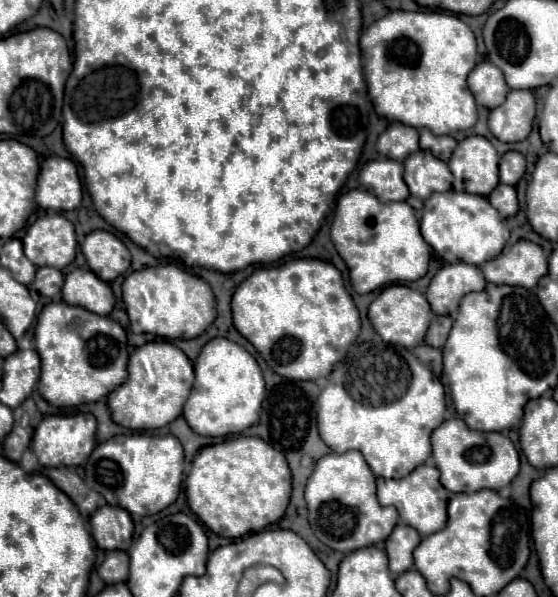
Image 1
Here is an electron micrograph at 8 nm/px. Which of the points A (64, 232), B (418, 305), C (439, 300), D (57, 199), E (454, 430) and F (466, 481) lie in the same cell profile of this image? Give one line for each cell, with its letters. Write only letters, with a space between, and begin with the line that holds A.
A
B
C
D
E F

